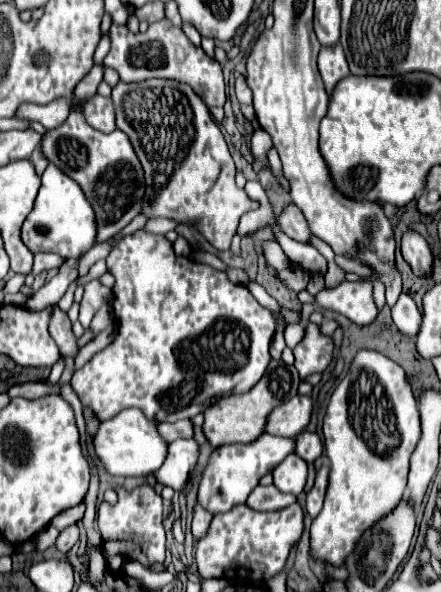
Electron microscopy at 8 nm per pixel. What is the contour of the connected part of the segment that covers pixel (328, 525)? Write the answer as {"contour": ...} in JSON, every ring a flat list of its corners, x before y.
{"contour":[[358,351,350,363,350,369,332,389,322,431,326,455,330,459,330,477,324,507,312,521,310,555,322,563,342,565,344,559,352,553,356,539,380,517,388,515,398,505,406,489,410,455,420,439,420,413,404,369,378,351]]}

